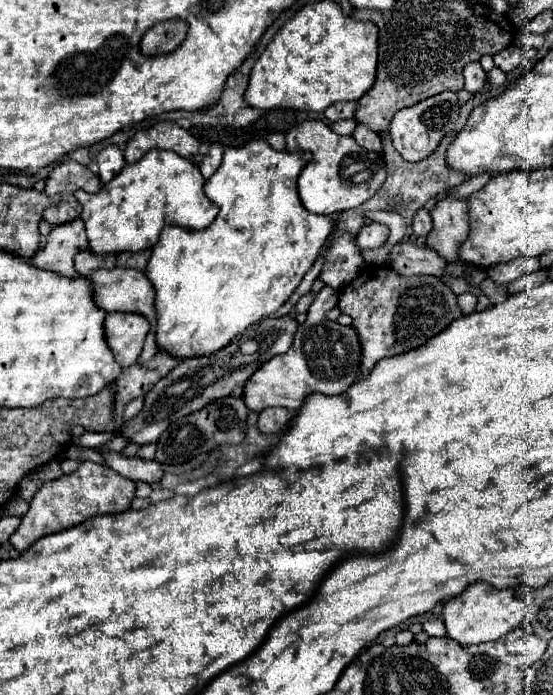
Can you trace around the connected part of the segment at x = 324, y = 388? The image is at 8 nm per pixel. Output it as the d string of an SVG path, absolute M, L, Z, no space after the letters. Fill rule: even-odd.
M314 316L298 326L288 352L268 360L252 374L250 382L244 384L244 402L248 410L256 412L272 406L282 406L290 412L296 412L304 398L312 392L328 396L344 394L354 384L354 380L358 380L360 362L362 344L358 332L352 326L342 326L334 320Z

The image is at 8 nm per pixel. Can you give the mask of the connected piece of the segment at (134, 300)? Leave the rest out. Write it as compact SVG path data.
M112 268L112 270L90 272L88 278L94 282L94 300L100 308L104 308L106 312L114 312L114 310L138 312L150 320L151 328L137 362L144 364L144 362L151 360L156 353L156 300L154 300L156 294L154 294L154 286L148 280L148 276L142 270L134 270L134 268Z

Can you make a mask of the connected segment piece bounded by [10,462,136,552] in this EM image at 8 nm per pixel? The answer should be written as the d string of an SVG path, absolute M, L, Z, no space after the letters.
M82 462L76 472L62 476L58 480L46 482L34 494L30 508L28 508L26 516L22 518L22 524L18 526L18 530L10 538L10 544L18 552L24 552L42 536L72 528L72 526L82 524L84 520L88 520L92 516L124 512L130 506L130 500L134 498L134 490L136 490L134 482L120 476L112 468L96 464L96 462Z

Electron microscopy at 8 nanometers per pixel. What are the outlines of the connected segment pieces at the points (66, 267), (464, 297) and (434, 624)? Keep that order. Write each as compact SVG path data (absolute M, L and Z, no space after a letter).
M76 218L52 228L46 246L32 256L32 264L54 270L62 276L76 276L74 256L82 250L88 250L88 238L84 232L84 222Z
M460 294L458 296L458 306L462 308L462 314L470 314L476 308L476 296L474 294Z
M428 620L428 622L424 622L422 626L424 626L424 632L426 632L428 636L434 636L434 638L446 636L446 626L444 626L442 620Z

